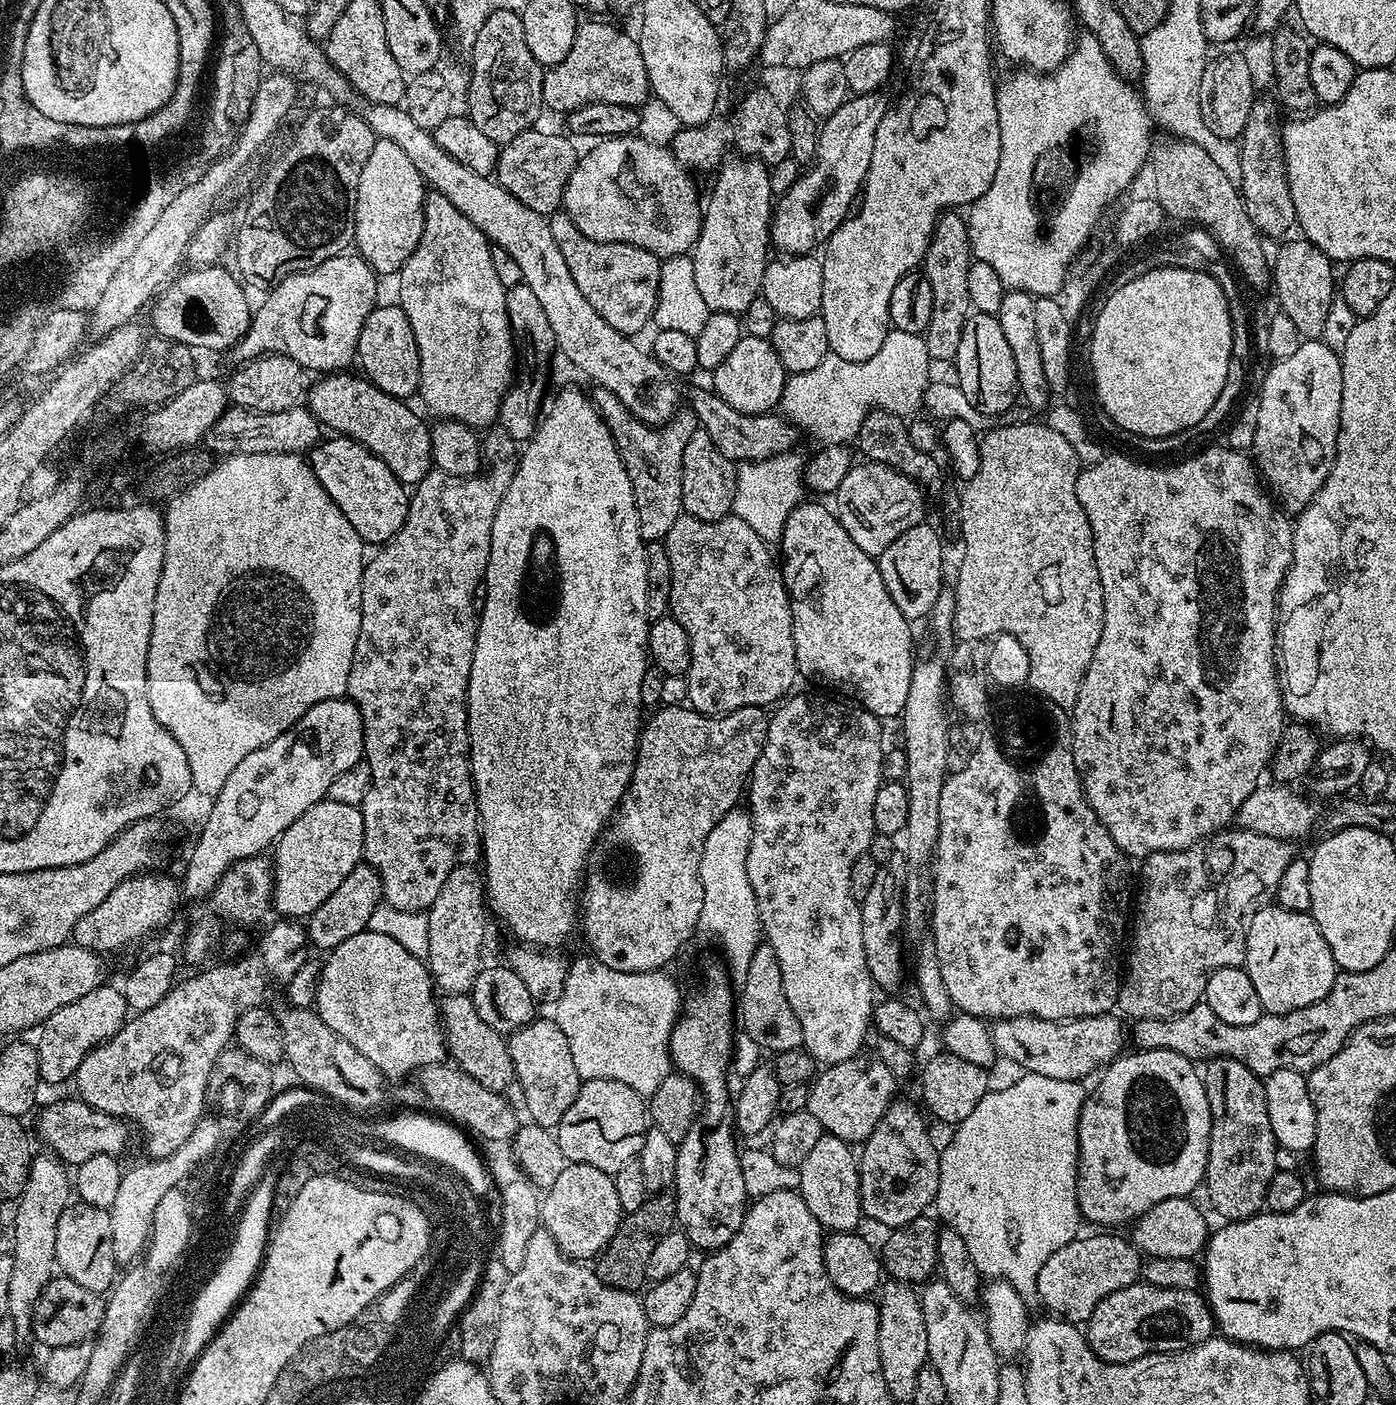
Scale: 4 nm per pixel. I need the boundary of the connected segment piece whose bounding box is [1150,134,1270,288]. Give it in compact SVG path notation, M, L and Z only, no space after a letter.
M1169 134L1160 137L1151 147L1151 191L1162 206L1165 217L1169 221L1185 220L1185 225L1199 226L1205 230L1212 240L1216 239L1224 247L1226 255L1232 256L1236 263L1235 271L1242 280L1244 275L1245 282L1252 288L1269 287L1270 256L1264 253L1265 241L1254 222L1250 222L1250 214L1246 214L1237 181L1231 180L1222 166L1218 166L1218 162L1214 162L1214 158L1202 150L1202 146Z

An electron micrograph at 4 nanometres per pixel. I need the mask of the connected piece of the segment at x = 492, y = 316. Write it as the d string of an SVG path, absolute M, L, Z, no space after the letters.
M432 190L424 198L422 238L398 273L401 284L398 303L406 318L410 318L410 330L414 330L414 342L418 346L419 399L424 399L433 417L457 420L473 430L487 429L497 423L500 403L514 380L514 337L506 314L506 289L494 271L492 250L493 245L488 243L482 230L450 198Z

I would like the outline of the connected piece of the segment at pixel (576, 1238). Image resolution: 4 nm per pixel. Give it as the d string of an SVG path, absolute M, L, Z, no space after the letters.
M571 1162L543 1193L539 1210L543 1231L551 1234L561 1254L577 1262L599 1256L619 1230L622 1219L615 1179L589 1164Z

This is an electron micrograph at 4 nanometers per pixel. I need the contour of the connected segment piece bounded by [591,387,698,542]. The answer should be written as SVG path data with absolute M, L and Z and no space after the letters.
M597 387L595 391L591 393L592 402L612 431L616 449L626 466L626 474L634 490L640 537L646 542L663 541L670 526L674 526L676 519L684 512L682 454L686 450L686 442L690 442L690 438L698 431L696 415L690 410L680 410L667 424L649 426L637 416L630 415L626 406L622 406L622 402L618 402L618 398L610 394L610 390Z

